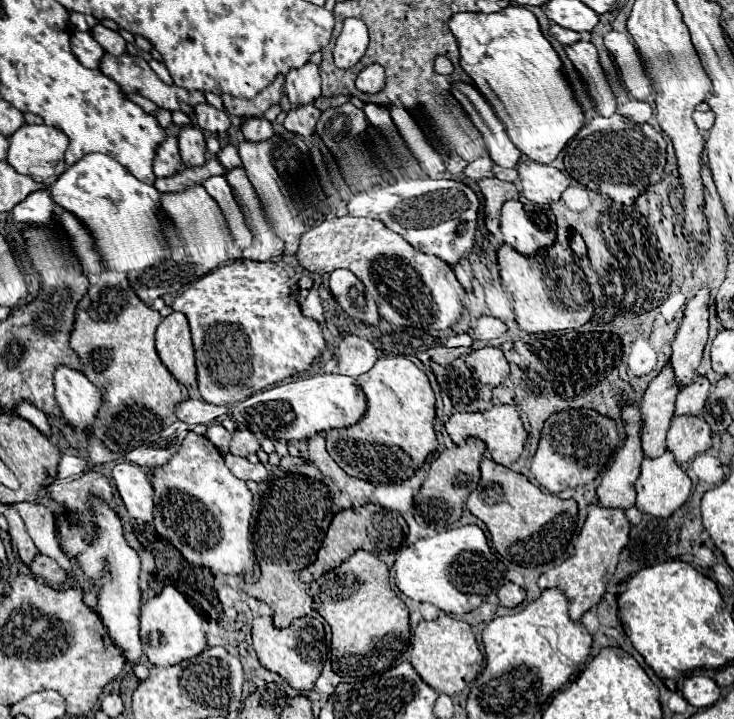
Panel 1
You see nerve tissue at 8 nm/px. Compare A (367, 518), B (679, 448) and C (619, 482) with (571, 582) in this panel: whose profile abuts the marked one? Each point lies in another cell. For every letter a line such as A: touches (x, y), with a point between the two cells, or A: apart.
A: apart
B: apart
C: touches (611, 507)

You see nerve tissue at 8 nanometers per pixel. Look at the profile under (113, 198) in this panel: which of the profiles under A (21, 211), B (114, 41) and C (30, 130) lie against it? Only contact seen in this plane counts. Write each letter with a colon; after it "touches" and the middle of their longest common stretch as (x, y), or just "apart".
A: touches (50, 195)
B: apart
C: touches (58, 177)

